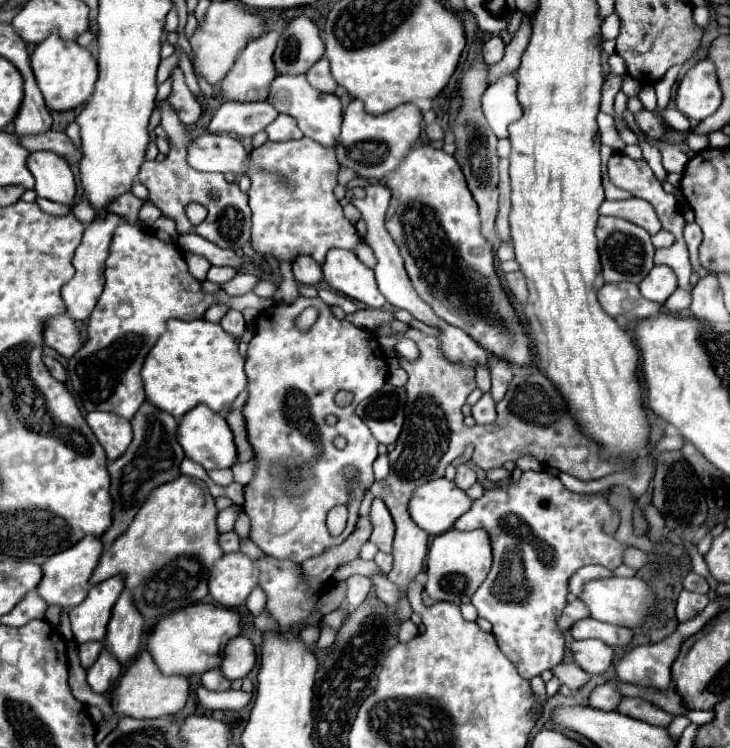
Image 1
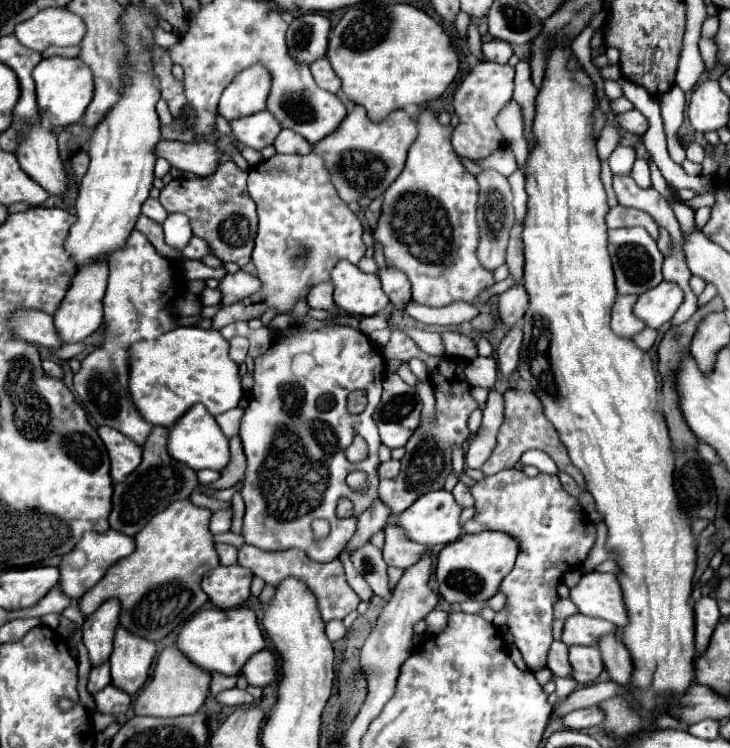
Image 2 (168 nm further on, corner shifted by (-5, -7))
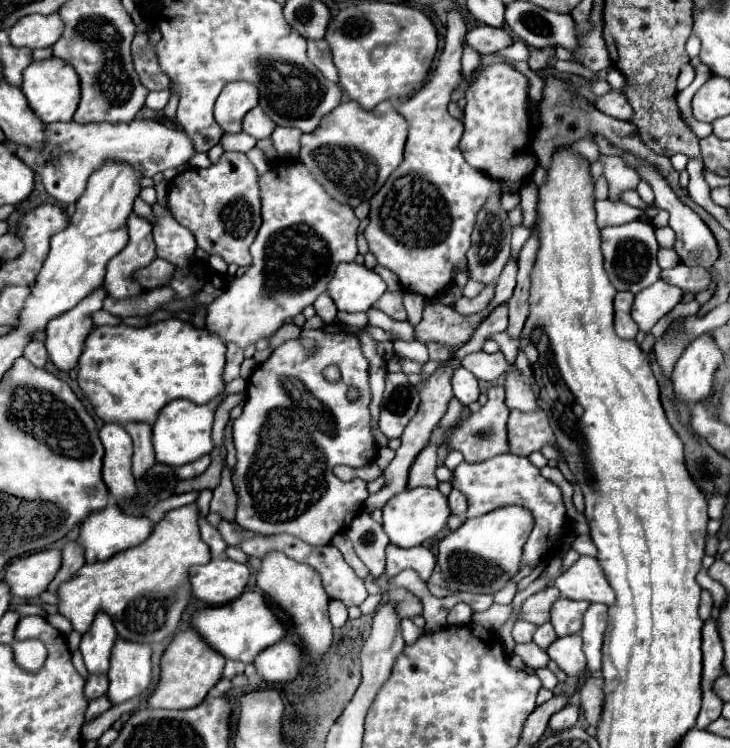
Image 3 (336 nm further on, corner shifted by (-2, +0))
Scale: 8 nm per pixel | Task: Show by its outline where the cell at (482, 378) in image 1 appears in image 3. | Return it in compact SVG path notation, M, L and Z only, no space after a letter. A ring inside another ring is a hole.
M476 352L476 354L468 354L462 358L462 366L466 370L470 370L478 380L484 382L496 382L500 376L508 374L508 372L518 372L516 366L510 366L504 358L502 352L496 354L486 354L486 352Z

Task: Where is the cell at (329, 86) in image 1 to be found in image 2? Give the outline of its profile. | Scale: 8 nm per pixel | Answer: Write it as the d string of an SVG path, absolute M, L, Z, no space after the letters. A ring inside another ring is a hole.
M327 57L311 63L309 69L311 69L311 73L313 73L315 83L317 83L319 87L323 87L325 91L337 93L337 91L341 89L341 81L339 81L339 77L335 75L335 71L333 71L333 67L331 67L331 63L329 63Z

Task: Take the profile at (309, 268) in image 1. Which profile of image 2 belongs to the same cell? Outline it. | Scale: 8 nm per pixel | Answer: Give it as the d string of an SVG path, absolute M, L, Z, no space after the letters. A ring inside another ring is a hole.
M321 281L319 285L313 285L307 295L307 303L313 309L327 309L327 311L337 311L333 303L333 285L331 281Z

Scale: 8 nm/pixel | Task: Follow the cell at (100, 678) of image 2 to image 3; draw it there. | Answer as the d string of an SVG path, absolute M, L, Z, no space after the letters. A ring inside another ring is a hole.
M90 676L84 686L86 700L94 700L98 696L104 696L108 690L108 678L106 676Z

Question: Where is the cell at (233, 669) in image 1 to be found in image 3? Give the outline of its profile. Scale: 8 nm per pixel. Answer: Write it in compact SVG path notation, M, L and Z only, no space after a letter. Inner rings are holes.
M278 642L256 656L254 666L266 682L292 682L300 674L302 650L292 642Z

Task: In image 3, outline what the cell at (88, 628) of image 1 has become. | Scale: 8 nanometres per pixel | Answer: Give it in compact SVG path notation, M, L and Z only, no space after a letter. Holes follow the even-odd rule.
M100 612L94 618L92 628L82 636L82 644L80 644L80 652L82 652L84 664L90 674L108 672L110 652L112 652L116 638L118 638L118 634L112 624L112 618L108 618L108 614Z

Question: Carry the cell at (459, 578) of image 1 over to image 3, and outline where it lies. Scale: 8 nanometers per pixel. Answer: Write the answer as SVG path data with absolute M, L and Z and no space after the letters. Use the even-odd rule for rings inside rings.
M500 506L484 516L468 518L458 530L440 540L438 564L452 590L470 594L494 594L502 590L522 566L522 548L532 532L534 518L522 506Z

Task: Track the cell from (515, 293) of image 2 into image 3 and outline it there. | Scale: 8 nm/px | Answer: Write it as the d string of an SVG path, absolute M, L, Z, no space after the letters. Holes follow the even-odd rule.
M498 306L482 324L480 328L474 332L472 340L460 348L460 356L472 354L472 352L480 352L484 342L490 340L490 336L504 332L508 328L508 306Z

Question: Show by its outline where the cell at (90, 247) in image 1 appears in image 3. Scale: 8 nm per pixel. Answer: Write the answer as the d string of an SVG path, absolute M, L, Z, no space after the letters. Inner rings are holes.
M98 288L90 296L86 296L76 308L48 322L44 346L48 350L48 358L58 370L70 372L72 368L78 366L84 340L94 328L92 314L102 308L104 298L106 298L104 288Z

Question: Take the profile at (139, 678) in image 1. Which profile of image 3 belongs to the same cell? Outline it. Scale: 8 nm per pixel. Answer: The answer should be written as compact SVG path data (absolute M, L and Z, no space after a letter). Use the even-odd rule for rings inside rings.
M186 630L174 636L170 646L166 648L162 656L162 676L158 682L158 688L148 698L150 708L194 708L198 706L208 690L222 678L226 658L220 656L214 648L202 640L202 636L196 630Z

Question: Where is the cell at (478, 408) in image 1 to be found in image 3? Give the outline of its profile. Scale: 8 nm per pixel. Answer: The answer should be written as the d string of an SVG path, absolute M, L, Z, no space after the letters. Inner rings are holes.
M492 386L488 390L488 402L478 412L472 412L466 420L460 420L448 434L444 434L444 446L448 450L462 452L466 462L474 464L494 458L498 454L506 454L508 452L506 422L508 422L508 406L504 404L504 388Z

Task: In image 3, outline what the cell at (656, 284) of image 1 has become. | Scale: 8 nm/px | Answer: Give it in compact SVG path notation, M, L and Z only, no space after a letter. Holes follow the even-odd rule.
M658 280L650 288L636 294L632 306L632 318L636 320L642 332L650 332L652 326L680 302L680 298L682 298L680 288Z

